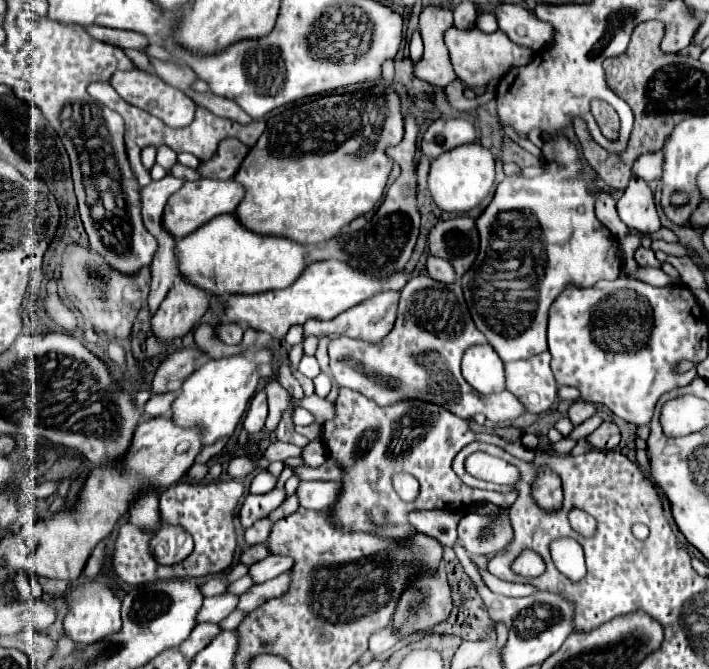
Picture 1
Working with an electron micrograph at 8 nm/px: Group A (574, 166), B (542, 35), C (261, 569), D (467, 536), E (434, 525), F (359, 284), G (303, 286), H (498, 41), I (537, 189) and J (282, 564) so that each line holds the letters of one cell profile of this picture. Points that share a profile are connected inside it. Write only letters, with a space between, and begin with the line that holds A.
A I
B
C J
D
E
F G
H

